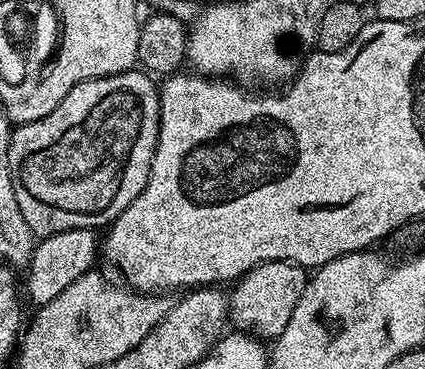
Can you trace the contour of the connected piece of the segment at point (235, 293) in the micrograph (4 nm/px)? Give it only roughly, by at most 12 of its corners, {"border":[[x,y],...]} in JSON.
{"border":[[261,263],[229,291],[240,332],[273,341],[307,284],[296,263]]}

